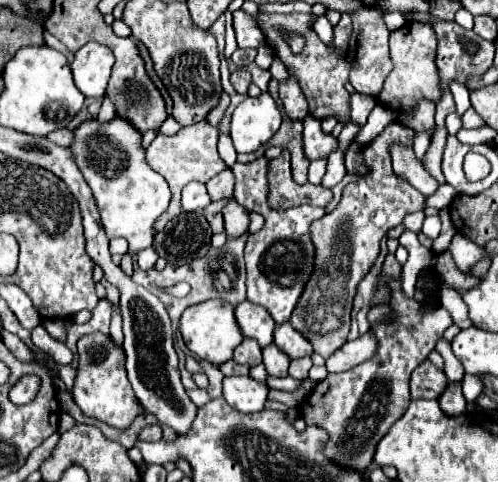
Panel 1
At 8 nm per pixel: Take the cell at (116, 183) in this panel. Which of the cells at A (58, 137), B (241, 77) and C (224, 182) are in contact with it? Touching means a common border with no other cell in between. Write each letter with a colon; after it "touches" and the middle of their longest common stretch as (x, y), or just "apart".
A: touches (72, 140)
B: apart
C: apart

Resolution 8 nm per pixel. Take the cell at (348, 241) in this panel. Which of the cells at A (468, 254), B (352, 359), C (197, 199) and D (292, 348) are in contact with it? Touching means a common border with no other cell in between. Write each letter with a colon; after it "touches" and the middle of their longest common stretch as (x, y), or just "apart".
A: apart
B: touches (337, 349)
C: apart
D: touches (302, 335)

